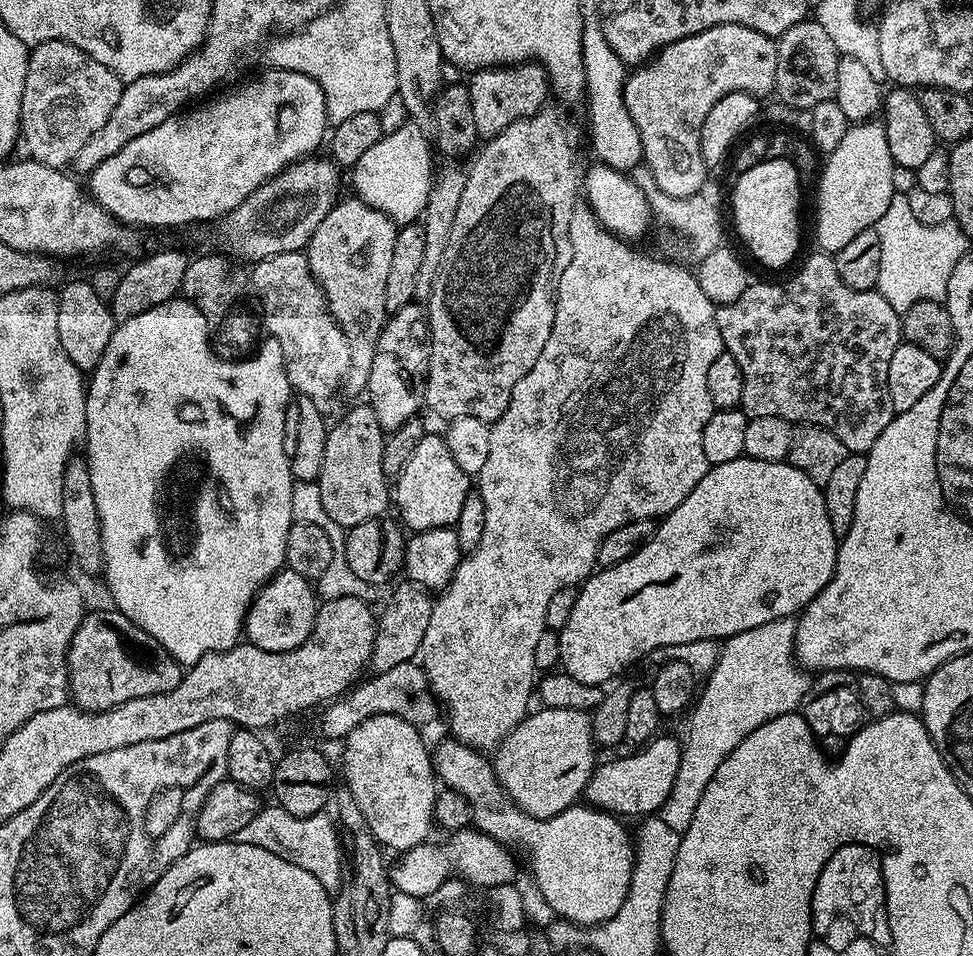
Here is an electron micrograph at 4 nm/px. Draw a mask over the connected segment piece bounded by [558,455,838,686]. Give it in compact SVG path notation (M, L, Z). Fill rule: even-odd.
M745 455L738 457L734 462L713 464L702 478L702 482L698 482L698 486L694 486L694 490L690 490L690 494L686 494L686 498L678 502L675 510L657 523L656 533L638 551L630 554L626 562L618 562L618 566L601 568L579 585L573 609L570 611L570 616L566 618L566 626L558 632L563 671L569 672L583 684L604 686L615 681L617 679L615 676L623 668L630 667L635 660L642 659L647 652L656 652L659 648L675 649L694 638L723 642L729 636L742 634L742 630L754 630L754 626L764 626L766 622L774 622L778 618L795 617L803 612L804 607L830 582L836 565L837 547L838 537L830 526L830 518L826 518L826 502L821 485L806 478L802 470L783 460L762 462L758 458Z

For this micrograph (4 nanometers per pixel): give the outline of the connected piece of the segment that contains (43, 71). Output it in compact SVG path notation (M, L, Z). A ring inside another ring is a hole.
M51 40L35 45L28 54L26 90L22 94L20 111L20 134L23 147L24 144L28 147L27 155L51 168L67 169L67 164L69 167L75 161L78 150L102 130L106 118L110 118L114 106L118 106L121 87L122 82L110 69L70 42Z

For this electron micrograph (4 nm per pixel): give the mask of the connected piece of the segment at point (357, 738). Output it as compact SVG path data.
M378 714L377 716L370 716L363 720L358 726L354 726L352 732L343 741L344 747L344 780L343 783L350 790L350 794L354 798L354 802L358 802L358 810L362 810L362 818L366 818L366 826L372 832L372 836L377 844L383 846L385 849L400 852L400 854L407 853L409 848L425 843L429 839L428 831L434 828L434 821L432 819L432 810L434 802L438 795L438 777L434 771L434 766L431 762L430 748L424 745L424 740L420 737L421 729L415 724L406 722L397 716L390 714Z

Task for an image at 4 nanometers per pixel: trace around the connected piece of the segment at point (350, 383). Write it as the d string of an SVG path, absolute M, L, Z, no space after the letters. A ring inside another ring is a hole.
M359 198L351 199L341 199L330 214L318 222L318 230L314 230L308 240L306 255L312 277L328 303L328 313L348 340L348 375L342 381L342 388L356 396L367 389L370 366L374 366L374 350L384 321L390 315L386 306L386 277L398 228L386 214L366 206Z

